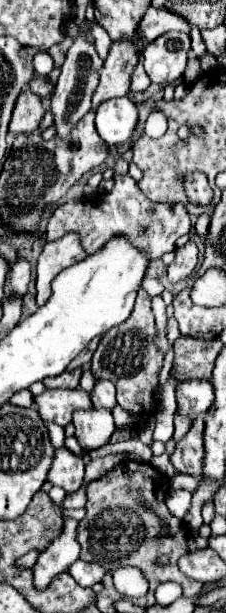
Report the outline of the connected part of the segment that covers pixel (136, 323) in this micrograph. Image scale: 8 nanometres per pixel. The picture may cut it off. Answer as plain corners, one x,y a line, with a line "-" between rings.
139,289
135,309
131,317
119,325
107,331
107,335
101,335
99,347
93,353
91,361
91,371
99,379
109,379
117,387
117,403
131,413
133,417
149,417
157,411
157,399
155,399
155,389
159,385
159,371
163,367
165,355
163,351
157,349
155,345
155,319
151,311
151,297
145,293
145,289

